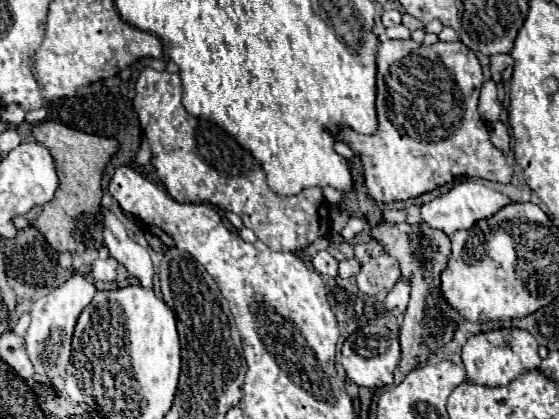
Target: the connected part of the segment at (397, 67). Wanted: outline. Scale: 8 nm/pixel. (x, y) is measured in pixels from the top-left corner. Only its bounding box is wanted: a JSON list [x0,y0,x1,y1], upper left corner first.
[338,40,512,202]

